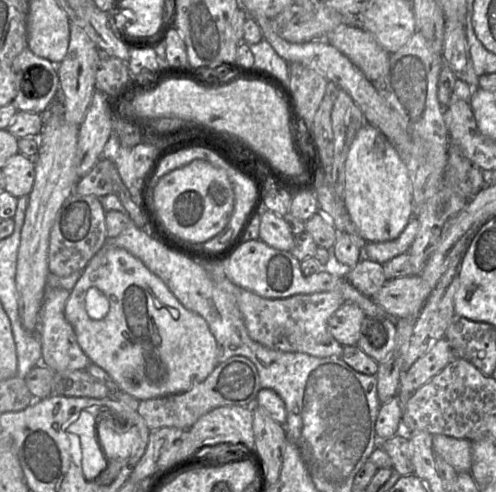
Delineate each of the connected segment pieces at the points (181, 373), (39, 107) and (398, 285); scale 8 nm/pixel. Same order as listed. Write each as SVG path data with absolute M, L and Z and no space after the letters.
M104 244L91 258L82 270L77 283L70 291L64 313L66 320L74 330L80 348L87 355L90 363L100 366L113 378L122 391L140 401L185 392L194 385L203 382L219 364L217 362L217 343L207 322L200 315L186 309L158 276L152 273L138 258L123 248Z
M28 47L14 59L12 74L16 89L13 103L18 111L43 115L53 102L61 102L60 81L55 65L47 59L36 56Z
M421 275L387 280L371 297L392 317L417 317L432 292Z

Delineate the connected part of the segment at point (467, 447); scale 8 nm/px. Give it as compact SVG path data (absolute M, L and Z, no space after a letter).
M442 434L433 435L432 447L435 455L443 458L458 472L470 472L472 464L472 442Z

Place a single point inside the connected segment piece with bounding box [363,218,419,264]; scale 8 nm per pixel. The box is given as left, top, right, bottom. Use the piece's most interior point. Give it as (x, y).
(381, 252)

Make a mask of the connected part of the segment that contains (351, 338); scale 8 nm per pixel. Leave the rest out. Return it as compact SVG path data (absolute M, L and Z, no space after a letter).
M344 303L329 319L328 330L342 346L357 345L366 315L353 303Z

